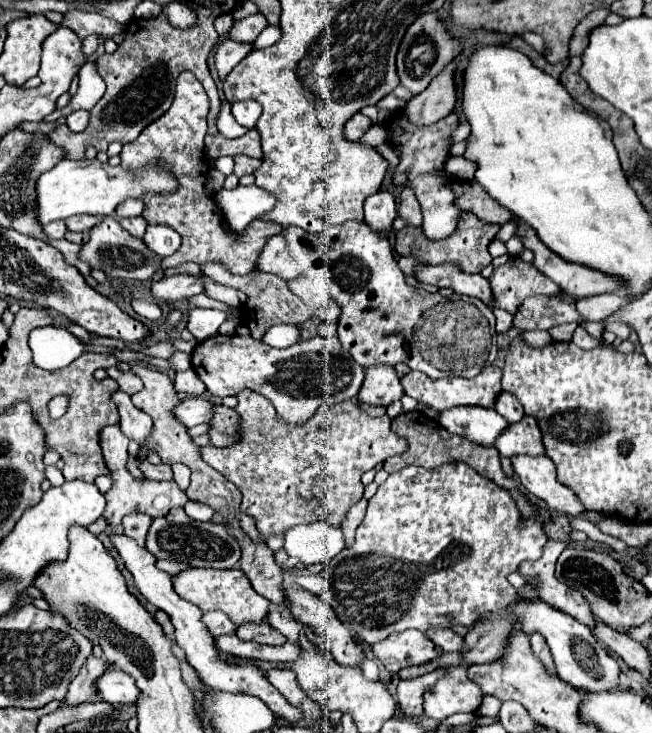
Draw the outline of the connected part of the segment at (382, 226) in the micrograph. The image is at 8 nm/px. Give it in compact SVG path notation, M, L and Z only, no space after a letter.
M380 189L364 203L364 221L376 231L390 231L396 215L396 201L390 191Z

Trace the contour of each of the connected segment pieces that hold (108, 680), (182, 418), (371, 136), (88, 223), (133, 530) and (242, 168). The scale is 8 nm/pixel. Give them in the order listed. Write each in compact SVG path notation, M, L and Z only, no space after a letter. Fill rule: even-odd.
M118 669L106 671L98 679L96 687L98 687L100 699L114 705L132 705L138 701L138 695L140 695L134 679L128 673L122 673Z
M186 397L174 407L174 417L186 427L194 427L210 419L210 407L210 401L202 397Z
M372 125L360 141L368 143L372 147L378 147L378 145L384 145L386 139L388 139L388 129L384 125Z
M76 215L66 219L66 227L68 231L88 231L90 227L94 227L96 223L100 223L104 217L92 217L92 215Z
M130 513L126 515L126 519L122 519L122 527L124 527L124 533L132 539L138 541L138 545L144 545L144 539L146 539L146 533L148 533L148 527L150 527L150 517L148 515L142 515L142 513Z
M234 157L234 175L236 175L236 177L254 173L258 167L260 167L260 159L252 159L252 157Z

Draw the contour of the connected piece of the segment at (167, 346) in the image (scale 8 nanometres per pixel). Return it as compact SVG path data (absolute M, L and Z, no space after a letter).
M168 341L158 342L152 346L145 346L140 352L147 356L168 359L175 352L175 347Z

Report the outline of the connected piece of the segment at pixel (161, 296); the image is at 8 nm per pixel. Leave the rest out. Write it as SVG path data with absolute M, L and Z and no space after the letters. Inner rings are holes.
M172 275L172 277L164 277L160 281L156 281L150 287L150 293L156 301L164 301L164 303L176 303L180 299L188 299L192 295L202 293L202 283L200 277L190 277L190 275Z

